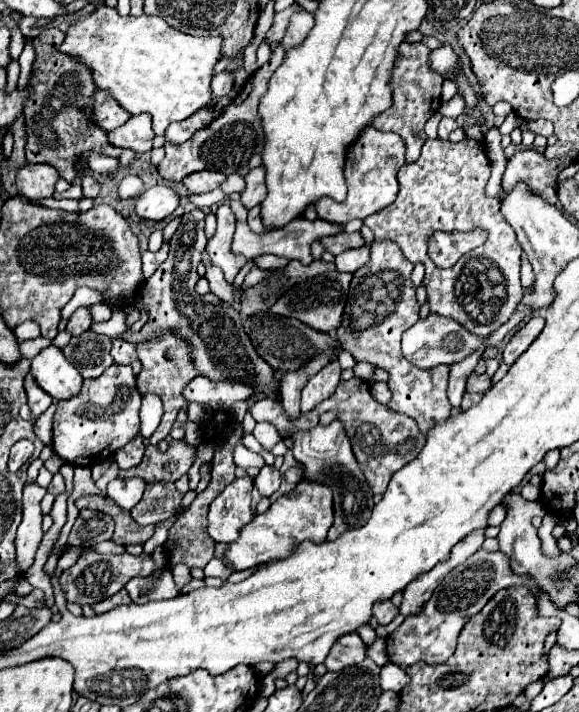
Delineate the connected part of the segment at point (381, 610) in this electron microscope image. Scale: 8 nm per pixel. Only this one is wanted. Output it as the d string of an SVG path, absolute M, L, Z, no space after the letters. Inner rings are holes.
M385 601L385 603L377 603L375 609L373 609L373 615L377 619L379 625L387 625L391 623L395 617L397 617L397 607L391 603L391 601Z

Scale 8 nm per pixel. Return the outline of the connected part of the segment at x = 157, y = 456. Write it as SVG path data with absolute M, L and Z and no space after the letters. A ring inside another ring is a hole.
M173 441L169 451L165 451L165 453L161 453L157 447L149 445L145 449L143 461L137 467L131 467L127 471L119 471L119 477L121 479L139 477L145 483L177 481L193 465L195 453L197 453L195 447L187 445L185 441Z

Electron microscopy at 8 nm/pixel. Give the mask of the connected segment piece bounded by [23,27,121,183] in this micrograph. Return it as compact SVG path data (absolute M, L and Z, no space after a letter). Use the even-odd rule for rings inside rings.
M45 27L41 35L33 39L37 59L33 63L29 97L23 105L27 133L25 153L29 163L49 163L67 183L71 183L77 177L75 167L81 155L103 153L107 157L119 157L121 149L107 145L107 133L87 119L87 109L97 87L93 83L91 71L83 63L59 51L63 39L65 33L57 27Z

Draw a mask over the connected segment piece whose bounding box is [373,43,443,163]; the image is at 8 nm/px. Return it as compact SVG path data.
M403 43L399 47L399 55L395 61L395 69L393 69L393 105L387 109L387 113L375 117L373 127L379 131L393 131L397 135L401 135L401 139L405 141L407 147L407 163L417 161L423 143L427 141L427 135L423 131L427 119L439 109L441 105L441 85L443 85L443 77L439 77L439 73L435 73L429 65L429 47L425 47L423 43Z

